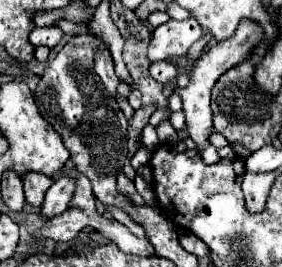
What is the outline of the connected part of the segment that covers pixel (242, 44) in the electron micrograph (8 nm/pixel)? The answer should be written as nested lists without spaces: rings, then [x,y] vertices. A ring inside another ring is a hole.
[[[243,21],[243,25],[239,25],[239,29],[235,31],[235,35],[231,37],[231,41],[221,41],[213,47],[207,49],[205,55],[199,57],[193,73],[191,73],[191,83],[185,88],[175,87],[173,93],[177,93],[183,101],[183,113],[187,117],[187,129],[189,129],[189,137],[195,141],[197,145],[197,153],[201,153],[203,149],[207,149],[209,137],[213,133],[213,123],[211,123],[211,89],[215,85],[215,81],[219,79],[221,73],[225,73],[227,69],[231,69],[233,65],[243,63],[243,59],[249,57],[249,51],[261,41],[263,31],[259,29],[259,25],[255,25],[253,21]]]

